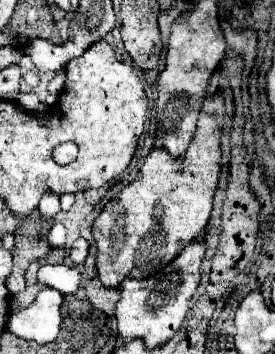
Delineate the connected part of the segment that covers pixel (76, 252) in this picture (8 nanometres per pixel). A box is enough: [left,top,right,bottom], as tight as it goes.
[69,238,89,266]

